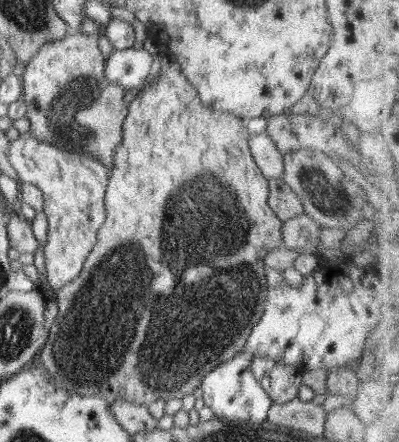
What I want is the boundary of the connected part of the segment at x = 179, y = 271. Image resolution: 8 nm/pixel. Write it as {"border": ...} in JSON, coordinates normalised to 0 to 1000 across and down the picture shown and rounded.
{"border":[[[406,122],[396,158],[398,172],[373,195],[366,195],[346,219],[323,229],[321,260],[308,274],[306,324],[296,326],[281,353],[283,378],[276,382],[261,452],[268,489],[241,536],[246,548],[221,575],[201,622],[133,663],[148,695],[145,713],[125,740],[125,762],[118,765],[90,810],[145,876],[195,887],[201,894],[228,896],[231,891],[246,894],[253,869],[271,857],[271,848],[281,848],[311,821],[311,812],[321,826],[321,808],[331,808],[331,794],[351,794],[351,799],[336,799],[336,808],[346,817],[346,867],[361,876],[356,907],[371,907],[366,919],[391,903],[419,907],[429,900],[481,891],[486,880],[504,876],[506,855],[524,839],[569,812],[589,808],[612,785],[619,762],[629,756],[629,744],[659,710],[659,686],[672,652],[662,620],[667,613],[662,577],[677,563],[709,550],[707,525],[702,525],[709,500],[697,495],[687,475],[674,466],[674,407],[634,362],[622,324],[627,303],[607,281],[607,265],[576,253],[511,242],[499,224],[494,201],[454,163],[441,129],[421,136]]]}

